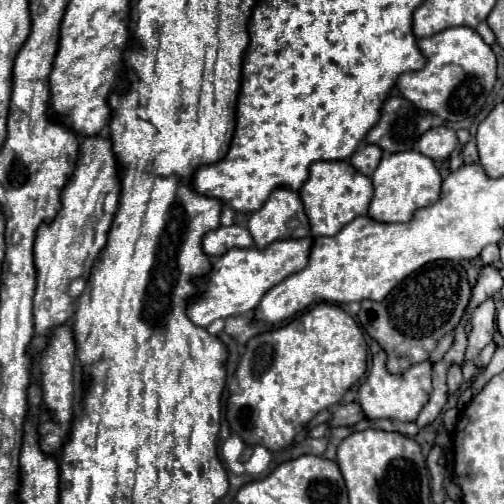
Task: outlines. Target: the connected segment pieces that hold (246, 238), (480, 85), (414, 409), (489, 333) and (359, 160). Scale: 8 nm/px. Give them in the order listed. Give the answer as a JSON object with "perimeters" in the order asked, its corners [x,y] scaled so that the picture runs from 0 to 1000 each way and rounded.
{"perimeters":[[[[472,444],[437,448],[413,460],[401,476],[401,496],[413,508],[437,508],[437,500],[448,500],[452,492],[500,492],[500,488],[504,488],[504,476],[496,460]]],[[[925,52],[889,56],[861,71],[833,75],[829,95],[837,111],[845,111],[845,131],[837,139],[802,143],[790,151],[786,175],[794,187],[825,214],[857,222],[885,242],[944,230],[984,163],[984,111],[976,95],[960,87],[944,60]]],[[[750,698],[742,706],[738,734],[726,750],[726,758],[710,774],[710,798],[726,821],[726,829],[770,829],[770,833],[794,833],[794,837],[825,837],[833,813],[845,806],[853,778],[857,778],[857,722],[833,718],[810,730],[798,746],[782,746],[766,734],[766,702]]],[[[968,591],[960,603],[952,603],[937,627],[937,659],[929,667],[929,690],[921,714],[944,714],[960,687],[968,687],[980,671],[980,619],[984,603],[976,591]]],[[[718,286],[694,313],[694,325],[722,349],[738,349],[746,329],[754,325],[758,302],[742,286]]]]}

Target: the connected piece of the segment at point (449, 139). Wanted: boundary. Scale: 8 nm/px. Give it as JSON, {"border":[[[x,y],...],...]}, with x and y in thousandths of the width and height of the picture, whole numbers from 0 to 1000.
{"border":[[[869,250],[869,254],[853,254],[829,286],[829,298],[857,313],[857,317],[881,317],[897,306],[897,298],[909,290],[909,274],[905,262],[897,254],[885,250]]]}

